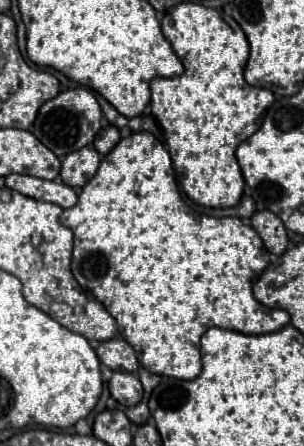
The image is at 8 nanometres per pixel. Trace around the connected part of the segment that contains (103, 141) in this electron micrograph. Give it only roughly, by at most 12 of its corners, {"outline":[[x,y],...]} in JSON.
{"outline":[[117,127],[97,133],[93,147],[107,155],[119,141]]}

